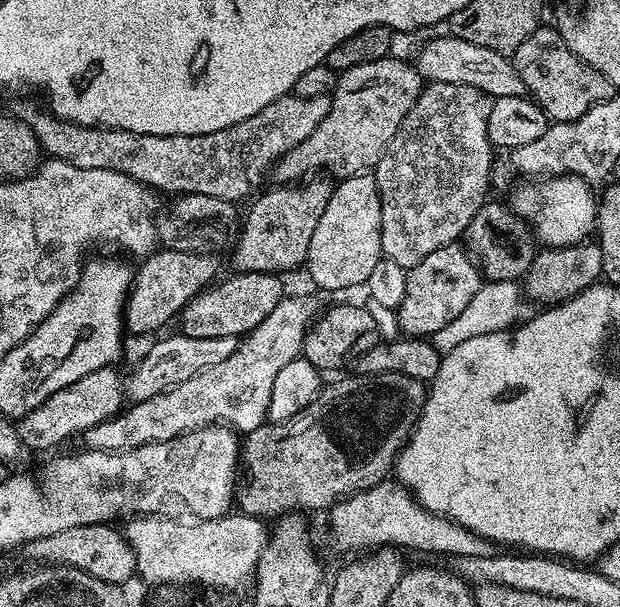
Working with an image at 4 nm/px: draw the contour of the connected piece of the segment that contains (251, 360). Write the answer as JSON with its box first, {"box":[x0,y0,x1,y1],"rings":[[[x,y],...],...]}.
{"box":[81,295,316,452],"rings":[[[284,295],[277,306],[273,306],[273,314],[236,343],[233,354],[229,354],[225,362],[217,362],[217,366],[209,366],[201,370],[201,374],[193,374],[193,378],[167,392],[134,401],[110,420],[82,433],[81,440],[88,449],[124,452],[127,448],[161,442],[208,426],[230,426],[239,434],[257,430],[257,426],[268,419],[269,394],[273,394],[277,370],[300,359],[303,340],[316,316],[315,304],[309,297]]]}

